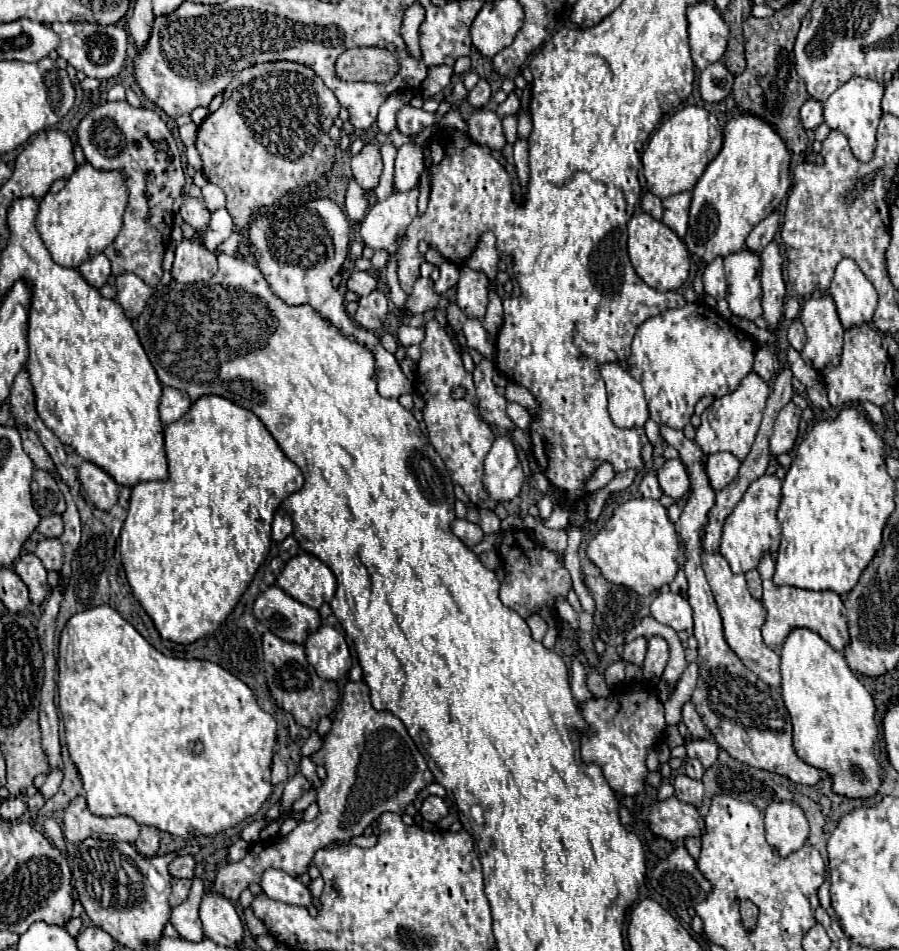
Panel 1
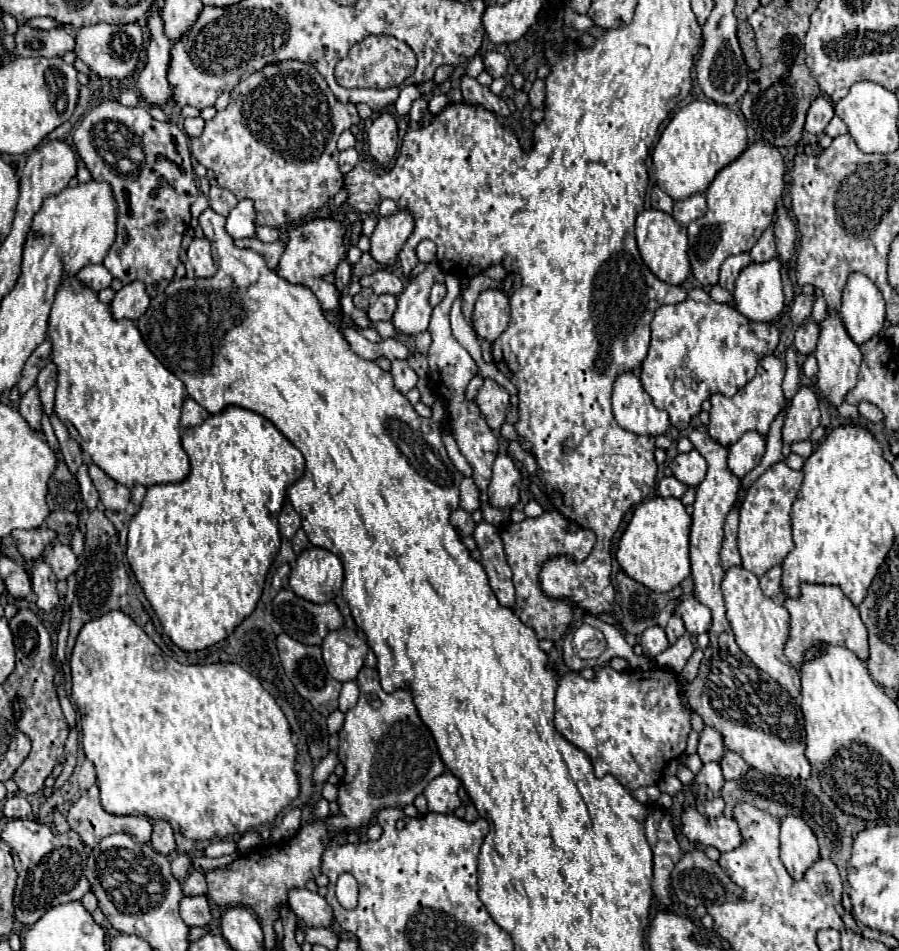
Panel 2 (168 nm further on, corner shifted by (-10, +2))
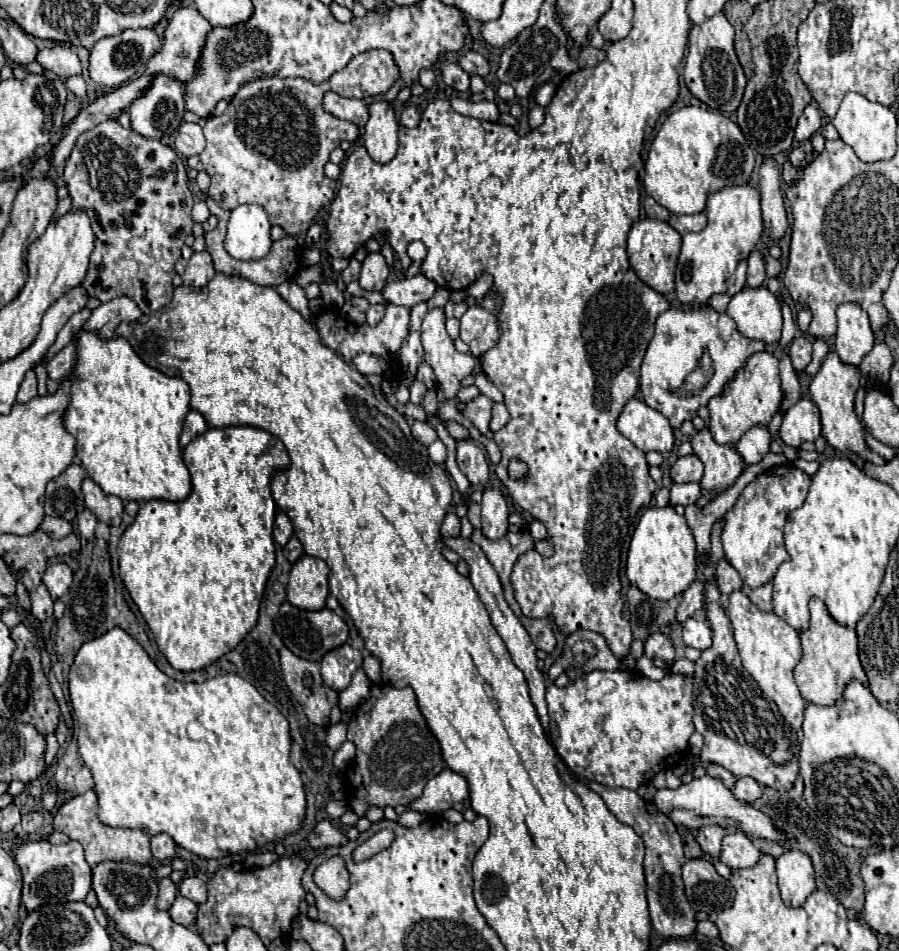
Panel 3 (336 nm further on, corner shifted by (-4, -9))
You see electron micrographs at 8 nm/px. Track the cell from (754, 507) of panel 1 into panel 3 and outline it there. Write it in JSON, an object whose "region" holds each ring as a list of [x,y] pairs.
{"region":[[[793,463],[777,465],[751,481],[737,497],[733,509],[729,509],[721,521],[721,543],[725,559],[737,569],[743,583],[751,589],[769,583],[775,577],[777,567],[789,559],[783,545],[783,525],[787,515],[803,505],[811,485],[811,475],[797,469]]]}

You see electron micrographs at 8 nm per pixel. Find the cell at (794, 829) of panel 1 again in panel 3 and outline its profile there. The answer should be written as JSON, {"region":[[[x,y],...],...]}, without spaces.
{"region":[[[785,851],[777,859],[777,877],[781,899],[789,907],[801,907],[815,889],[815,871],[811,859],[803,851]]]}

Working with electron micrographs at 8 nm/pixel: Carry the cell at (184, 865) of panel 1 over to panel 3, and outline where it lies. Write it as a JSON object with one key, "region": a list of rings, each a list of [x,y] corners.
{"region":[[[161,879],[159,881],[159,893],[157,893],[157,903],[155,903],[155,907],[157,909],[169,909],[171,907],[171,903],[175,901],[175,897],[177,897],[177,887],[175,887],[175,883],[171,881],[171,879]]]}

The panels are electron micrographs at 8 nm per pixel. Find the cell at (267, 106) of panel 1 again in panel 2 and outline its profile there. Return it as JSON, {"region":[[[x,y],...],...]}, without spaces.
{"region":[[[285,60],[279,64],[267,64],[259,72],[241,80],[231,92],[229,106],[217,112],[213,120],[205,122],[203,134],[191,138],[189,148],[199,164],[215,172],[221,188],[231,190],[237,200],[253,200],[257,226],[283,228],[293,220],[319,210],[343,188],[345,180],[337,164],[337,138],[343,130],[359,122],[355,106],[339,102],[315,66],[299,60]]]}

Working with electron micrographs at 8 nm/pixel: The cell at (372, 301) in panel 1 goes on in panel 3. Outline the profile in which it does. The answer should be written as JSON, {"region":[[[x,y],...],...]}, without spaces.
{"region":[[[371,305],[367,311],[367,323],[373,327],[383,319],[383,315],[385,315],[385,305]]]}

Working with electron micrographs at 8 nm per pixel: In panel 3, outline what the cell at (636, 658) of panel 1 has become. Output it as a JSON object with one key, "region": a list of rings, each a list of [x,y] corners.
{"region":[[[655,633],[647,639],[645,643],[645,657],[649,659],[663,659],[665,663],[673,663],[675,661],[675,647],[673,647],[673,641],[669,635],[665,633]]]}

